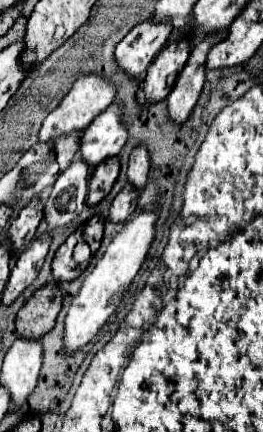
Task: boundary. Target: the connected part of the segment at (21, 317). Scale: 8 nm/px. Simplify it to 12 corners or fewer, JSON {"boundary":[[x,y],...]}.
{"boundary":[[48,284],[20,308],[16,334],[40,340],[56,322],[62,292]]}

